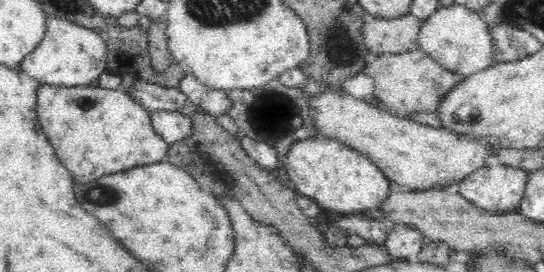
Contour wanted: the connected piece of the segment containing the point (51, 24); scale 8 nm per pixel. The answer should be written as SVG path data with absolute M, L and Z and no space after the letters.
M45 16L45 35L41 43L25 56L19 67L36 78L41 84L54 86L91 86L97 82L101 73L106 71L107 45L105 41L87 27L72 21Z

